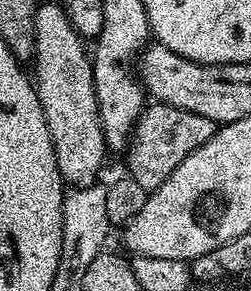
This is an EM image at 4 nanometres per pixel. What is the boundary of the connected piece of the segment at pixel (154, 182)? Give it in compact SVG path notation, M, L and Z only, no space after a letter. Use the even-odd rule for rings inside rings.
M152 102L144 106L135 123L135 130L131 133L131 141L125 152L126 174L148 193L156 191L165 181L165 177L169 177L169 173L173 173L173 169L177 169L177 165L181 165L185 157L189 157L189 153L193 153L193 149L205 145L205 141L213 137L216 129L216 123L209 121L209 117L197 117L197 113L173 109L173 105Z

